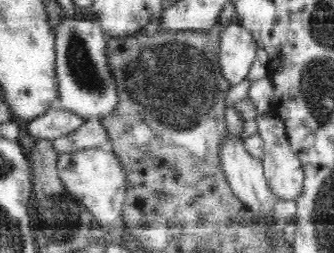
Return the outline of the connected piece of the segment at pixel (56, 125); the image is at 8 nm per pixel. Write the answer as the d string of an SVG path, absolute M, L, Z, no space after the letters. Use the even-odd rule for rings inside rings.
M56 106L48 109L42 116L30 119L27 131L36 140L46 139L52 141L60 138L60 136L72 134L86 120L86 117Z

